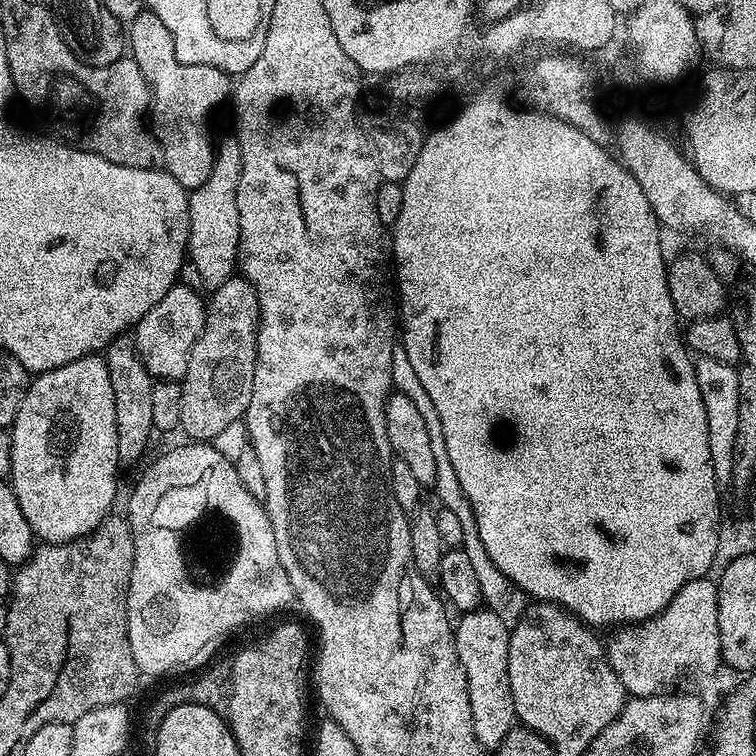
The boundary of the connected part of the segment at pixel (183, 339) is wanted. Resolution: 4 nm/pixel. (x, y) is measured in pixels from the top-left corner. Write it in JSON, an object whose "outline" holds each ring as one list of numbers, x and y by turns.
{"outline":[[178,282,169,290,162,302,158,302,134,325,134,343,146,370,156,380,183,380,186,362,190,362,190,350,204,329,206,300,184,282]]}

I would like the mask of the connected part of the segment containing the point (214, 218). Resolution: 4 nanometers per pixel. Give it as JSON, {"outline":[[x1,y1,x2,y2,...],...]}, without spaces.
{"outline":[[235,138,219,141,215,149,216,161,212,173,202,186,188,193,190,230,188,231,188,252,190,268,205,284,208,290,222,286,238,268,240,255,240,227,238,226,238,178,242,178,242,150]]}

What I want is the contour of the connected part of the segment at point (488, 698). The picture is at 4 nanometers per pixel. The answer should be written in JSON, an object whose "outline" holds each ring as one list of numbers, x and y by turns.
{"outline":[[487,610,463,613,454,624,456,649,466,670,466,686,470,698,470,714,474,734,484,748,495,750,508,737,517,723,514,698,510,694,510,670,508,669,508,637,510,630,498,614]]}

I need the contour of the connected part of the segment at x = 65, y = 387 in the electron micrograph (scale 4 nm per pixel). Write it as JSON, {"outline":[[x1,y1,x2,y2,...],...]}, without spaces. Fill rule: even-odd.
{"outline":[[103,355,83,356,74,362,66,362,66,366,58,366,49,372,41,372,29,383,26,398,22,398,22,406,18,406,18,414,10,425,10,483,18,498,18,506,22,506,22,514,26,514,26,522,30,522,33,533,41,541,50,544,65,544,80,536,88,536,102,521,107,520,113,511,112,503,116,500,116,471,122,468,118,458,118,426,114,418,114,386,110,386,110,370,106,366]]}

